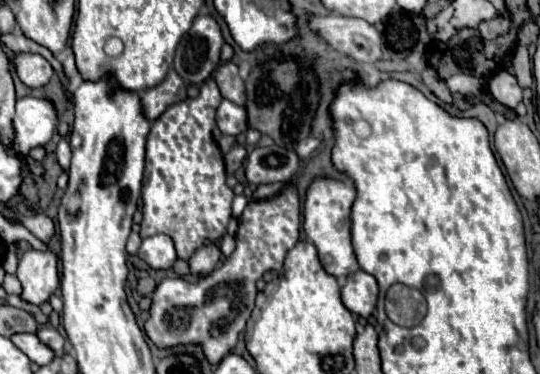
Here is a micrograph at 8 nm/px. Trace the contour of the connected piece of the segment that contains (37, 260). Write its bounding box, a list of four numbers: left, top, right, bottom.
[17,252,59,306]

